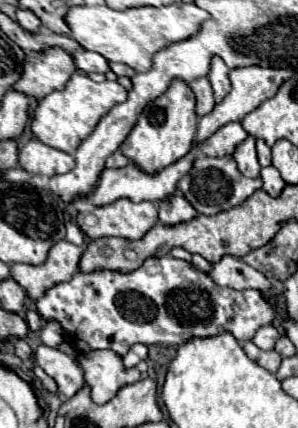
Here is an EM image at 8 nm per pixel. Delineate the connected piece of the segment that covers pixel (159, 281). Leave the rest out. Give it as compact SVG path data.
M169 254L147 258L143 266L127 274L79 270L71 280L47 290L35 304L45 320L61 324L79 352L109 348L119 356L137 342L177 348L195 336L215 336L225 330L237 340L251 340L253 334L261 326L271 324L277 314L263 292L217 286L205 272Z

